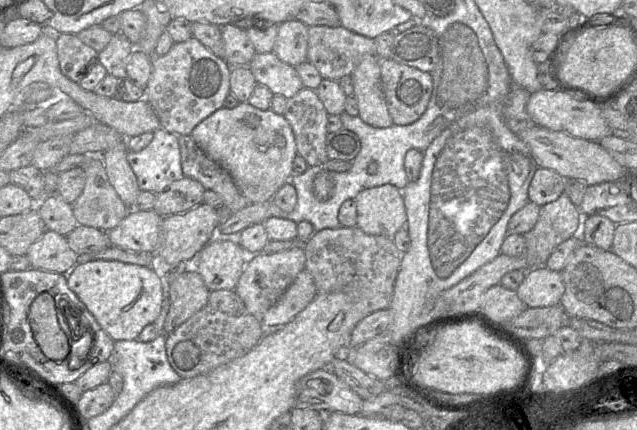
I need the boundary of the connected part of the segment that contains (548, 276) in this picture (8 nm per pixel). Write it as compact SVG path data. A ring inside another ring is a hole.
M542 266L529 269L516 290L519 299L527 308L559 305L565 292L562 274Z

